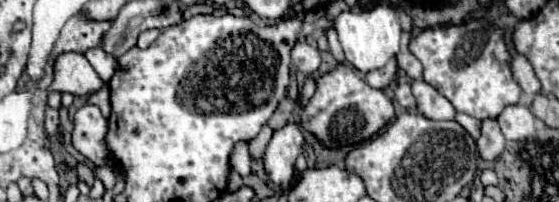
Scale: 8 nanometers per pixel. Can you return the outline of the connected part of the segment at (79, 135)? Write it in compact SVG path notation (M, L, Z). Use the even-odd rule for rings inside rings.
M85 105L75 113L75 129L73 129L73 147L85 155L93 165L113 167L109 153L103 145L103 137L107 133L107 119L93 105Z

